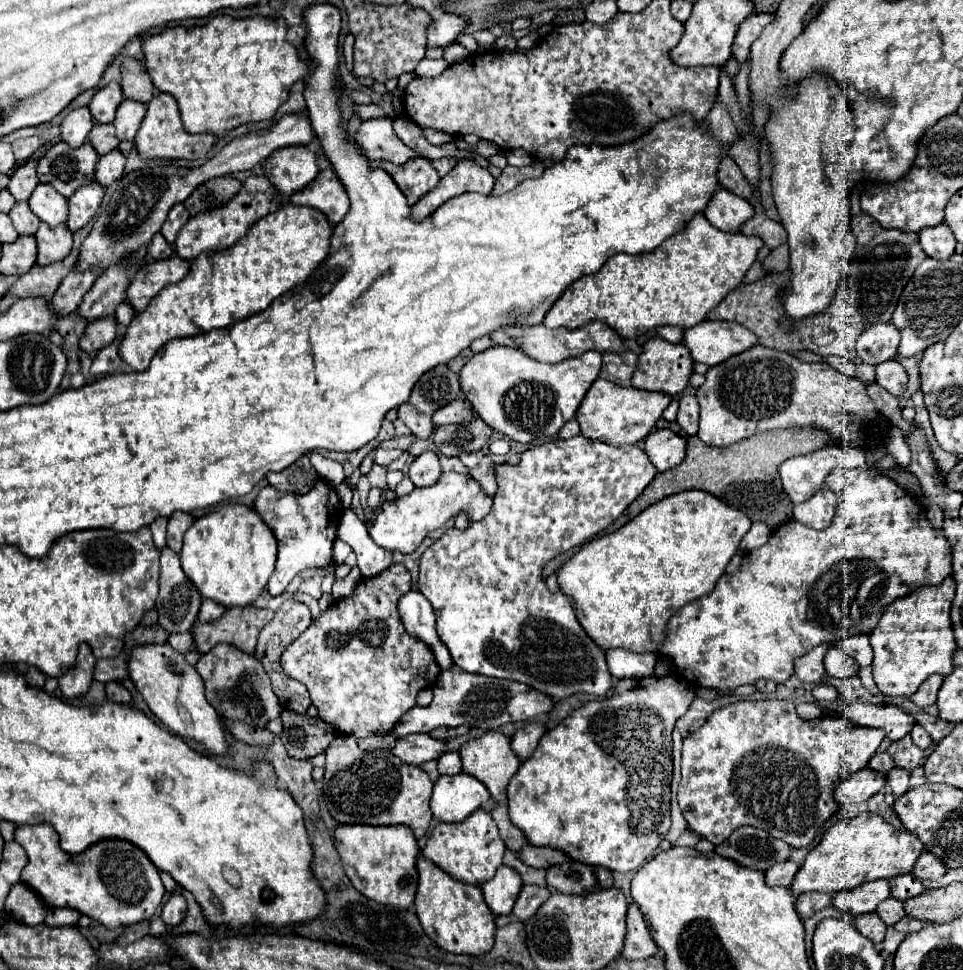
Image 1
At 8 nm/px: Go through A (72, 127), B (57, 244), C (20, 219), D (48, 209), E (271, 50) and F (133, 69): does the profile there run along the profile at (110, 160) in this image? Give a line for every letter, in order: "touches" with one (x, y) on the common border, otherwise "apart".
A: apart
B: apart
C: apart
D: apart
E: apart
F: apart

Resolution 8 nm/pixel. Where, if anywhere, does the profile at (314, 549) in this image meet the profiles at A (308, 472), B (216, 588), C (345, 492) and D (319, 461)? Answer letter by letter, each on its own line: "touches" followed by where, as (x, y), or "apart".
A: touches (293, 493)
B: touches (275, 541)
C: touches (339, 498)
D: touches (326, 479)

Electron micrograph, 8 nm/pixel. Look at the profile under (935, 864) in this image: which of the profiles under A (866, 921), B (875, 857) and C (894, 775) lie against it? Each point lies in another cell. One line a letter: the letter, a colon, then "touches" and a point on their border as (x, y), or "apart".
A: apart
B: touches (917, 860)
C: apart

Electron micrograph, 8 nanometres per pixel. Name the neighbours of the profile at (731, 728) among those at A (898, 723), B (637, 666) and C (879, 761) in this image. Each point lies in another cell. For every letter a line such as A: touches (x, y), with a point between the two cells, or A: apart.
A: touches (862, 725)
B: apart
C: touches (869, 759)

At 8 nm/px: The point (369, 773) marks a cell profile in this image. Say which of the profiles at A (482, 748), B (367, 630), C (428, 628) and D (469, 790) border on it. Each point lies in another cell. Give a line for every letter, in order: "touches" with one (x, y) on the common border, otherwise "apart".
A: apart
B: touches (348, 734)
C: apart
D: touches (429, 800)

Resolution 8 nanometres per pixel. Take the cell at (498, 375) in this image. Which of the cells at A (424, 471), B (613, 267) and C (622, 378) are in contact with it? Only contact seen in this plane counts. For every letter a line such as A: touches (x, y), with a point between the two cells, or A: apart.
A: apart
B: apart
C: touches (600, 365)

